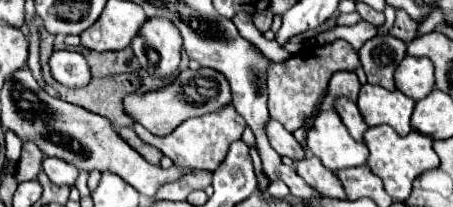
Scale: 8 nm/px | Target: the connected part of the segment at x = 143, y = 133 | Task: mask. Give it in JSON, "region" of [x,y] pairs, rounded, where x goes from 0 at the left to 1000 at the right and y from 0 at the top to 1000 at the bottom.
{"region":[[[492,517],[492,536],[470,536],[461,556],[448,556],[439,575],[413,575],[408,594],[400,594],[382,643],[373,643],[369,662],[338,662],[333,633],[316,623],[316,604],[298,594],[294,633],[329,700],[355,720],[369,758],[382,768],[382,787],[391,807],[417,807],[417,816],[466,816],[475,826],[483,807],[483,787],[497,768],[501,720],[514,681],[532,671],[532,643],[541,623],[541,585],[536,565],[528,565],[528,546],[514,517]]]}

